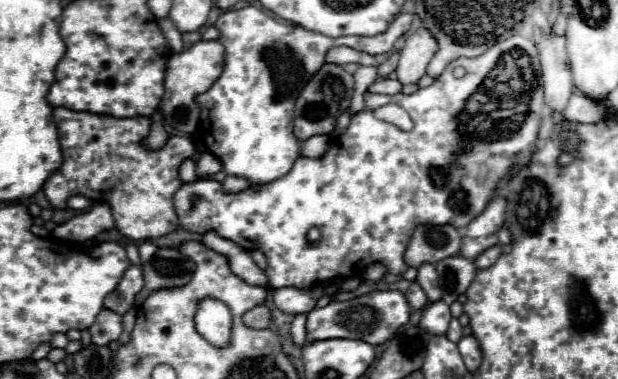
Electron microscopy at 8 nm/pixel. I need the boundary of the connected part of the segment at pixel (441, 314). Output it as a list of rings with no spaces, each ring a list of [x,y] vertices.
[[[440,299],[440,301],[434,301],[434,303],[428,303],[426,305],[424,315],[420,319],[420,327],[426,329],[432,335],[438,335],[438,333],[444,335],[448,331],[450,319],[452,319],[450,307]]]

